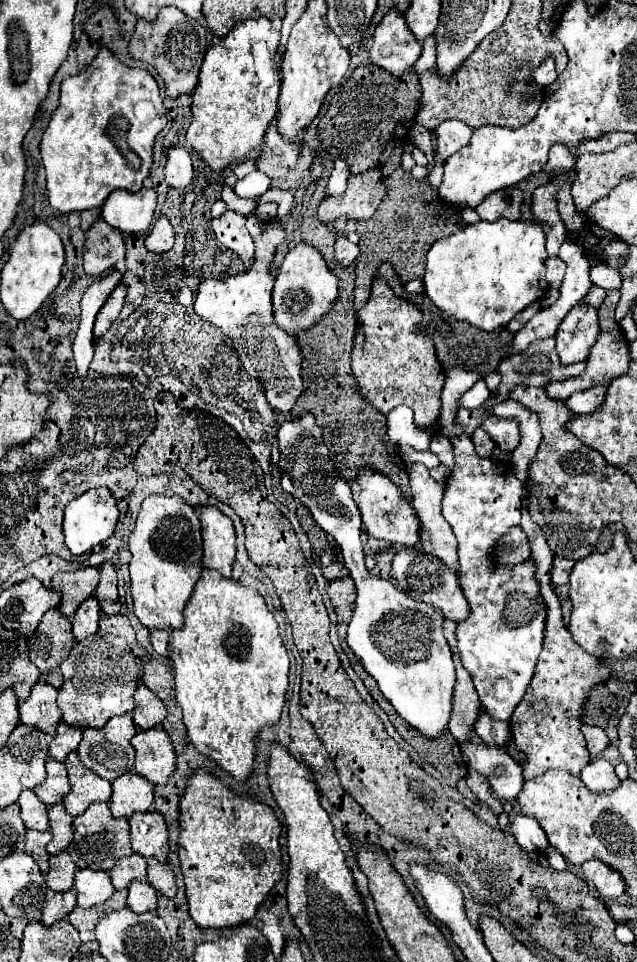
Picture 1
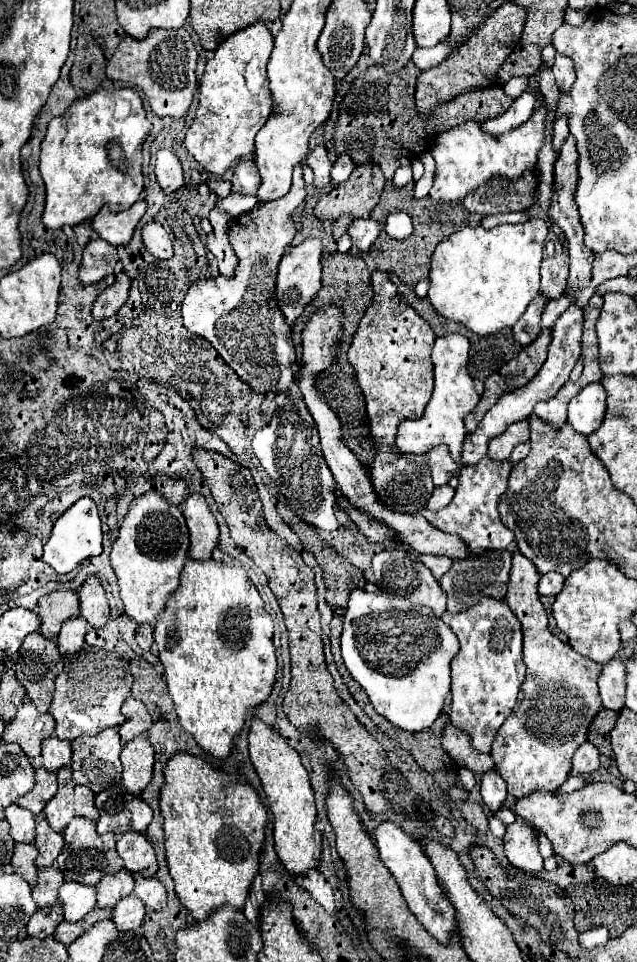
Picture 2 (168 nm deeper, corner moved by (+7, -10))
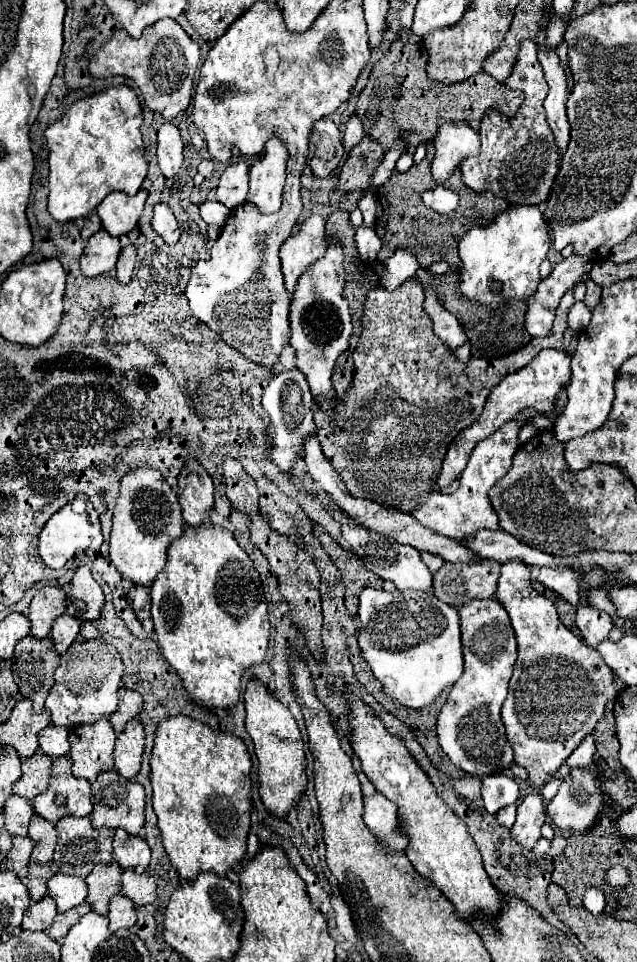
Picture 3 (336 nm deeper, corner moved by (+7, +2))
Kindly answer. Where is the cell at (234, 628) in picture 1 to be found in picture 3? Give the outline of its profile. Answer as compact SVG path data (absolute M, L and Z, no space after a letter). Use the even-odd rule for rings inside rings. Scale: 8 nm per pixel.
M203 522L201 526L185 524L183 536L171 542L167 564L151 586L151 616L157 644L167 662L181 676L189 696L207 708L231 708L241 694L241 676L251 666L265 660L269 642L269 614L259 572L253 568L247 552L237 544L231 530Z

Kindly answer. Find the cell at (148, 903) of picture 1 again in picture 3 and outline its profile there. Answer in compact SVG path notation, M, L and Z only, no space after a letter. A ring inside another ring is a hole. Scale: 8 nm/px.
M117 894L109 900L109 930L119 930L119 928L131 928L137 922L135 906L129 902L123 894Z

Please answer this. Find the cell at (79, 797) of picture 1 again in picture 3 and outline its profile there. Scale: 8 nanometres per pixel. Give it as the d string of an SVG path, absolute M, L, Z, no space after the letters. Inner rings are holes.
M61 756L53 760L49 788L33 798L33 810L49 822L57 822L65 816L89 816L91 784L71 774L71 758Z

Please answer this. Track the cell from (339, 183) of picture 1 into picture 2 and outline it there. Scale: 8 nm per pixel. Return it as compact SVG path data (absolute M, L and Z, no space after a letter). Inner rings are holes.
M345 154L339 156L339 158L335 160L335 164L333 164L333 170L331 170L331 182L333 182L333 186L343 184L345 178L349 178L349 174L351 174L353 168L355 168L355 166L353 166L353 162L351 162L349 156L345 156Z

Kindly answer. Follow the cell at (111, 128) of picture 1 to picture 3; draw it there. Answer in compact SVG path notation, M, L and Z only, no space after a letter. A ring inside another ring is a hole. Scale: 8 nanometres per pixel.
M129 86L109 88L101 94L75 102L61 120L47 128L45 138L49 146L49 214L59 222L71 222L89 216L109 192L125 192L135 196L147 176L147 162L143 158L141 126L143 114L137 94Z

